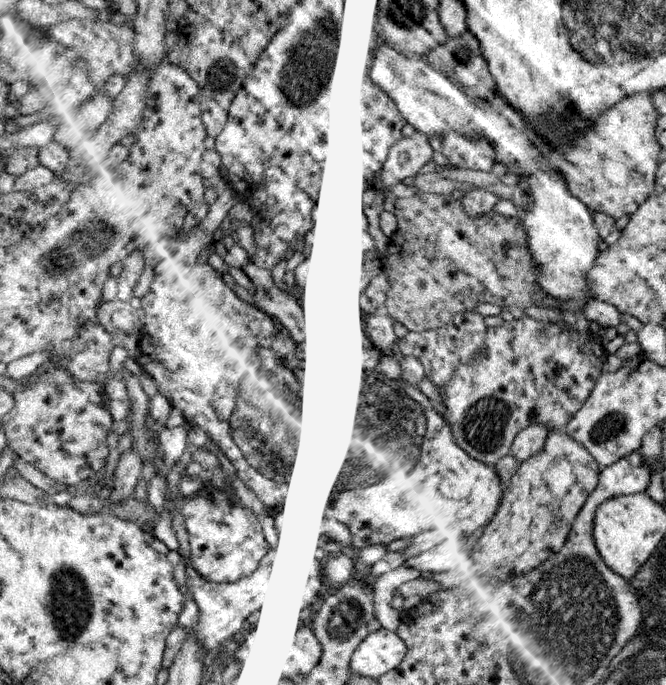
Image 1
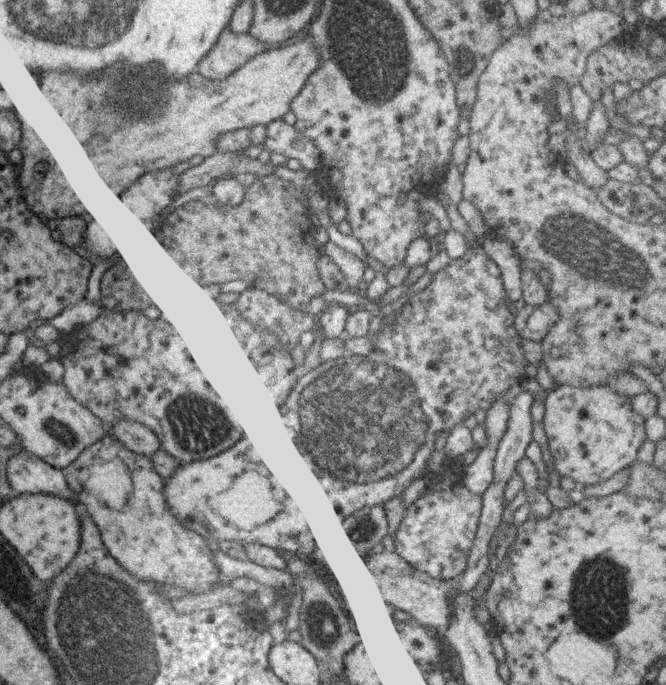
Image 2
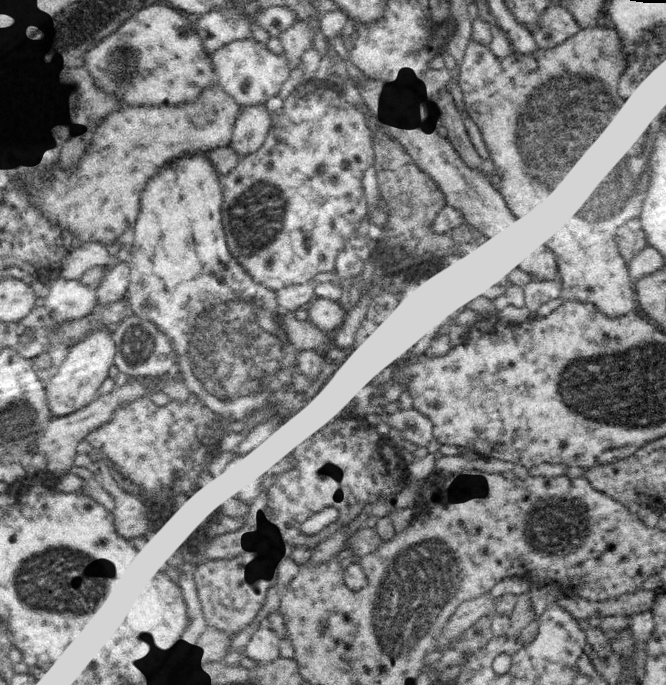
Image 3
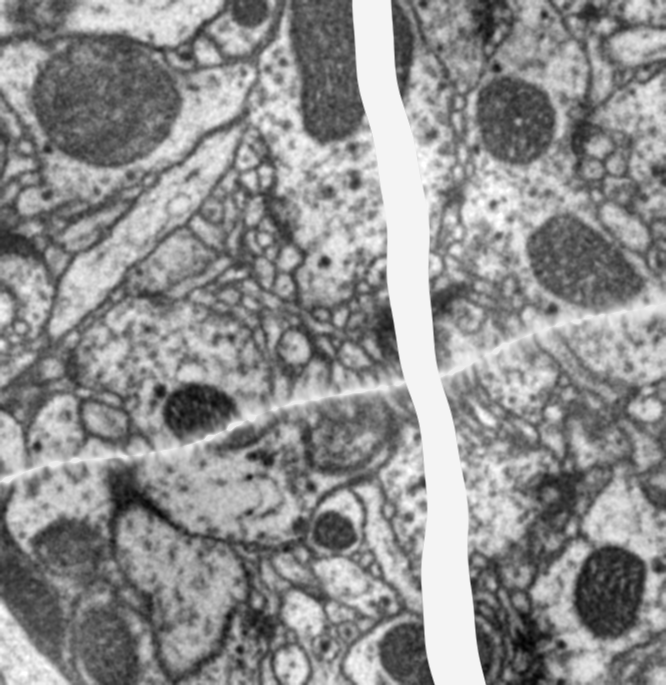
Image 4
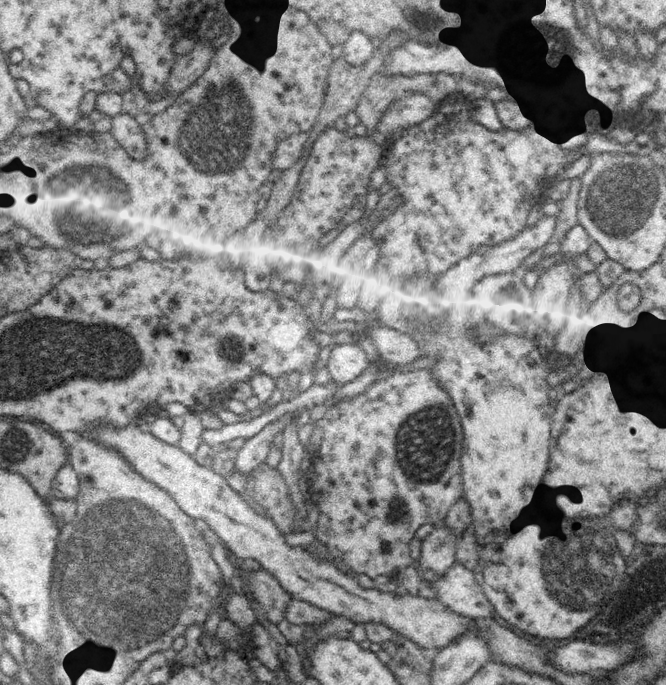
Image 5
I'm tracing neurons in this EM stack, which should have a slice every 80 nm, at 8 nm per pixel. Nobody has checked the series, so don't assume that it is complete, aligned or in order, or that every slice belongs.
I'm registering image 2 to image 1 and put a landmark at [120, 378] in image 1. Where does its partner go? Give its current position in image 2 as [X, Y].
[533, 380]

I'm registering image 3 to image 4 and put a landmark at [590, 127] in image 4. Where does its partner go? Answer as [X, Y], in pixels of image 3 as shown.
[544, 596]

